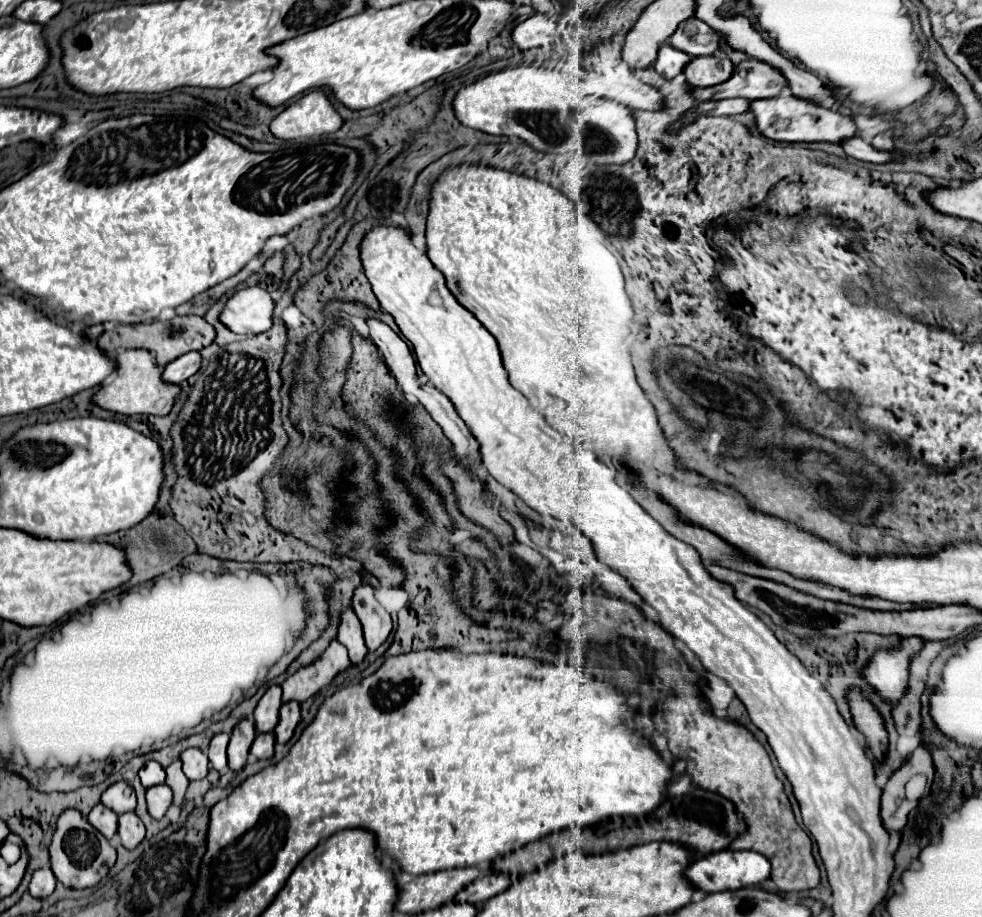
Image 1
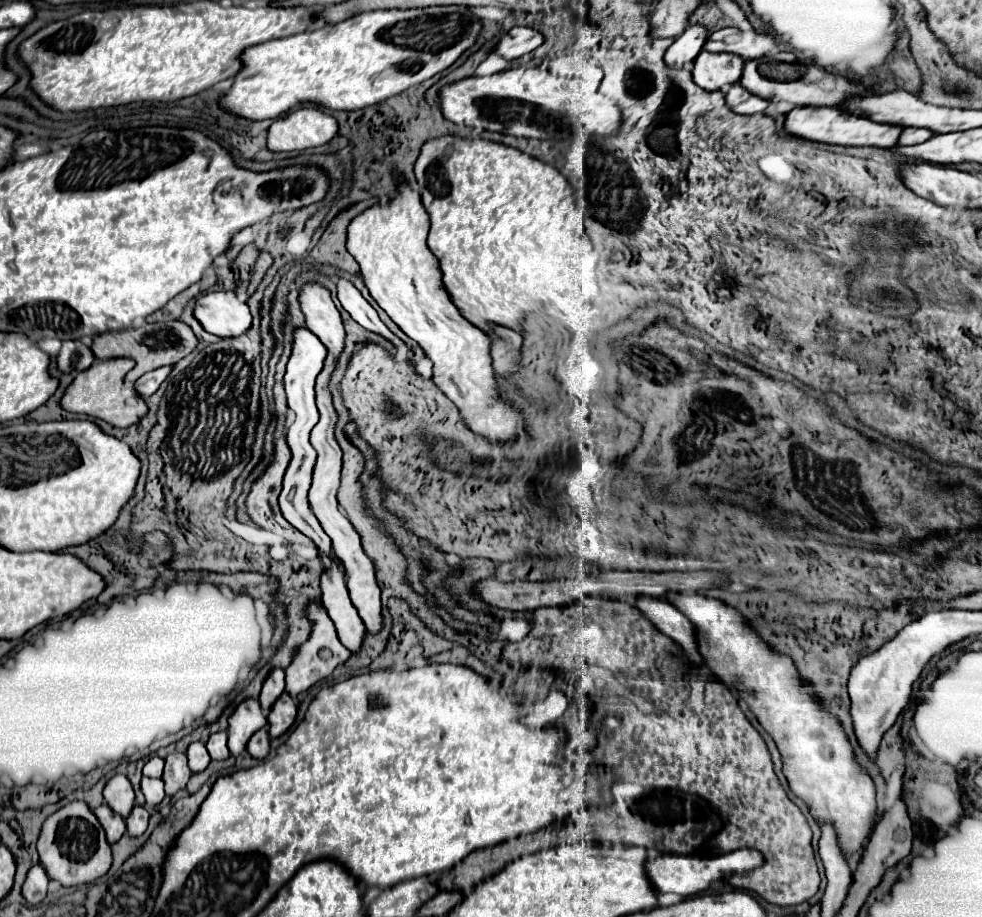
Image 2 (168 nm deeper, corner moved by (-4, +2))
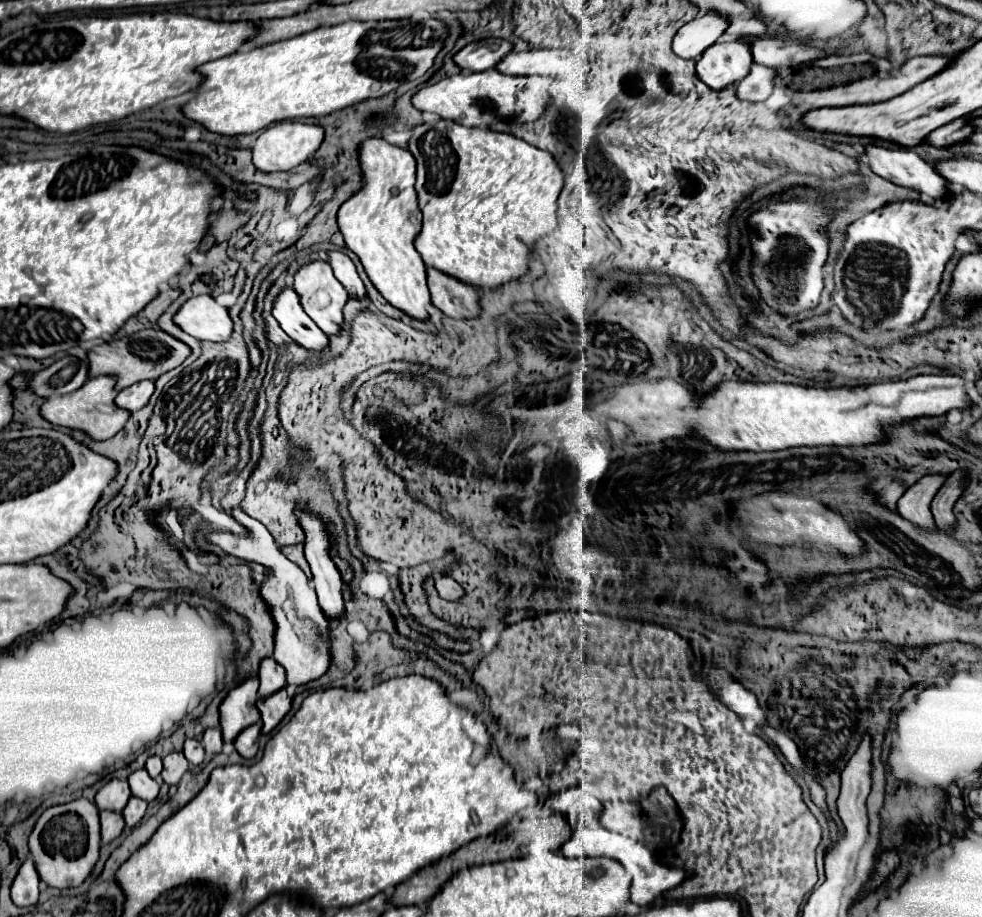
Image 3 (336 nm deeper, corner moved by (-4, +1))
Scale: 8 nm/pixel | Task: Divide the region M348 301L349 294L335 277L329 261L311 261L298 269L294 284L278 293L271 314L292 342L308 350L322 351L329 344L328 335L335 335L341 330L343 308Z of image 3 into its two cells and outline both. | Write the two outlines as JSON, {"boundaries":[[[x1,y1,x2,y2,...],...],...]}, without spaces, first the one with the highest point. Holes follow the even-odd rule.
{"boundaries":[[[317,260,307,263,298,269,294,276,294,288,301,294,301,304,311,316,311,320,327,335,339,333,343,323,343,308,350,301,348,292,335,277,328,260]],[[290,284,278,293,271,311,279,326,292,342,308,350,322,351,329,344,329,337,305,313,301,304,301,294]]]}

